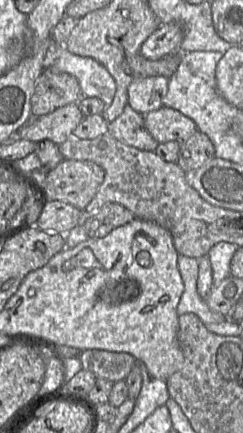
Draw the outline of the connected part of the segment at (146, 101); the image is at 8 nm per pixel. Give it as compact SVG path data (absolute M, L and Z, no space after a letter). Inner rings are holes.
M149 76L135 79L128 86L128 105L144 115L157 110L162 104L163 97L168 90L169 78L164 76Z

